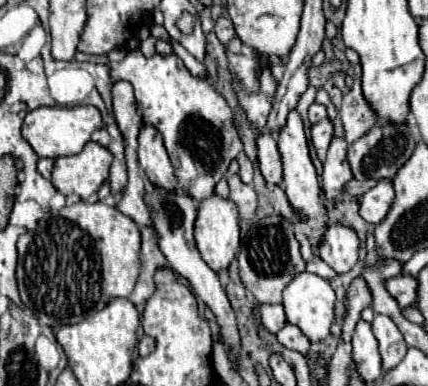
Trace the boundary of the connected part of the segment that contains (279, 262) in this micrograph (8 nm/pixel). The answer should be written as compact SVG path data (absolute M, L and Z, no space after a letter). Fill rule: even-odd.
M282 219L280 225L262 225L262 221L256 221L242 239L238 263L240 277L258 303L282 303L282 289L306 269L306 261L300 255L300 243L286 219Z

